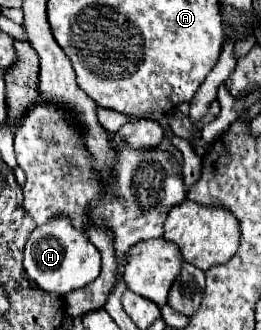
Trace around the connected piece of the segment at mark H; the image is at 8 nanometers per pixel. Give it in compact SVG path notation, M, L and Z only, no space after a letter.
M56 215L30 233L24 247L24 269L40 289L64 297L66 293L92 283L100 275L100 257L84 231L76 229L68 217Z

